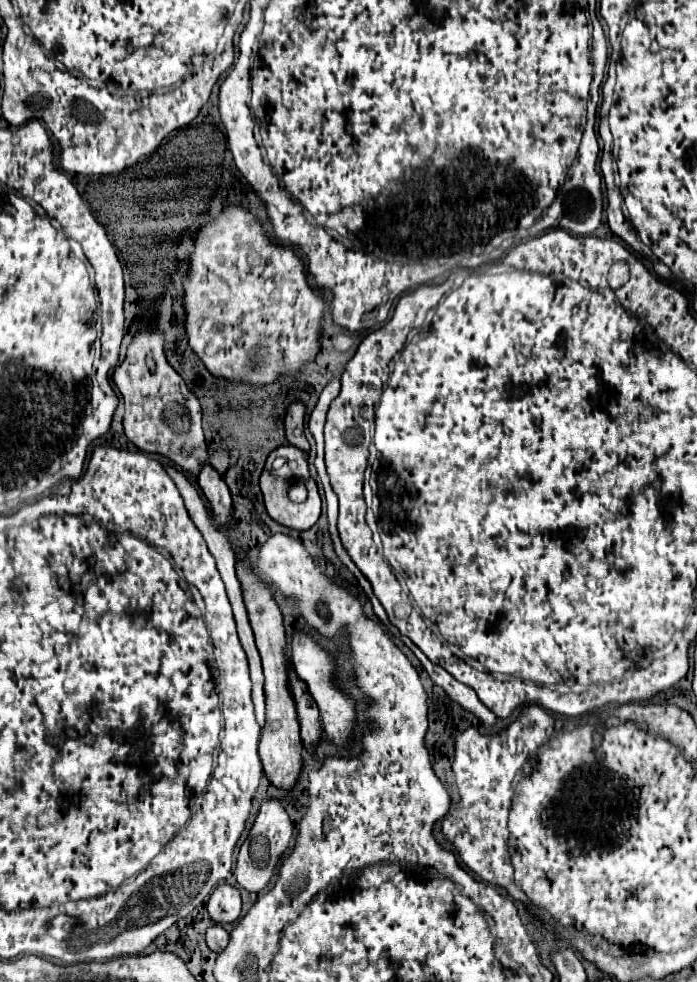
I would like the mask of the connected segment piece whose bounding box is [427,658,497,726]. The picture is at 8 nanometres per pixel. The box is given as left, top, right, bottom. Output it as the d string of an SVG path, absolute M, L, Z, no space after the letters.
M427 658L427 674L429 674L429 678L431 678L437 686L441 686L441 688L447 692L447 696L449 696L451 700L455 700L457 704L461 704L465 710L473 712L477 718L481 718L485 726L493 726L493 724L495 724L497 718L495 718L495 716L489 712L489 708L477 698L477 694L475 694L475 690L473 690L471 686L455 680L449 672L445 672L441 666L433 664L429 658Z

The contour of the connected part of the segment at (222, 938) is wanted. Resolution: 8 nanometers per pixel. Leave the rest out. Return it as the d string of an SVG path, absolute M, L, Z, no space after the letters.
M213 924L209 930L207 930L207 946L213 950L213 952L223 952L223 948L229 944L229 934L219 926L219 924Z

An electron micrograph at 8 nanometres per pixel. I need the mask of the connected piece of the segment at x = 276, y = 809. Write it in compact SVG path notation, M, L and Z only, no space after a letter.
M279 800L263 802L263 806L257 814L257 820L249 832L249 838L243 842L243 846L239 850L237 868L235 868L235 878L237 878L239 886L243 886L247 892L261 892L269 884L271 876L275 874L279 858L287 852L287 848L291 844L291 836L293 836L293 824L291 824L289 816L285 814L281 802Z

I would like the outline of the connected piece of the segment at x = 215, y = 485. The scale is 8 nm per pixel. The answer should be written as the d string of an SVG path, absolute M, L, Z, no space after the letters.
M205 464L199 472L197 478L199 488L203 490L205 498L209 500L211 508L213 508L213 518L221 528L229 528L231 526L231 494L227 484L221 480L219 472L215 472L215 468L211 468L209 464Z

